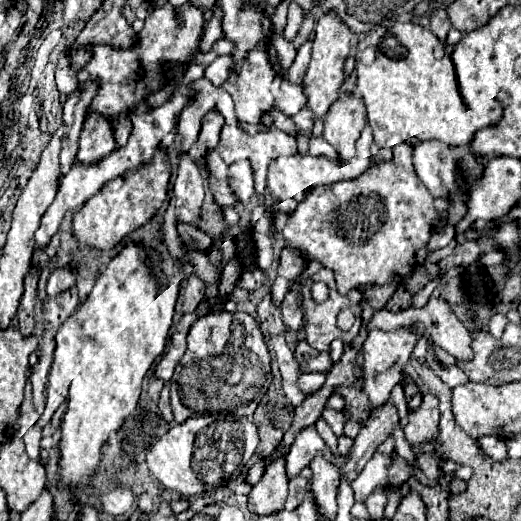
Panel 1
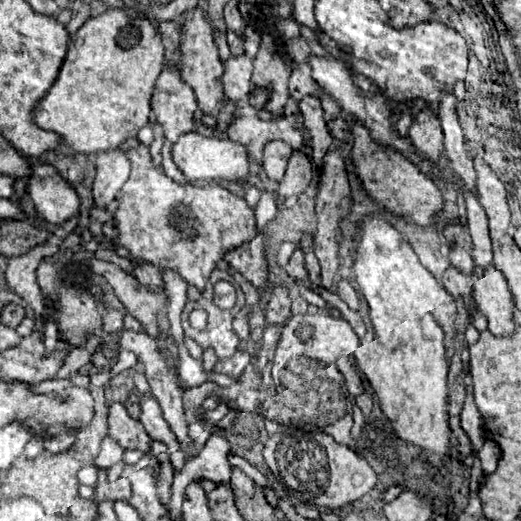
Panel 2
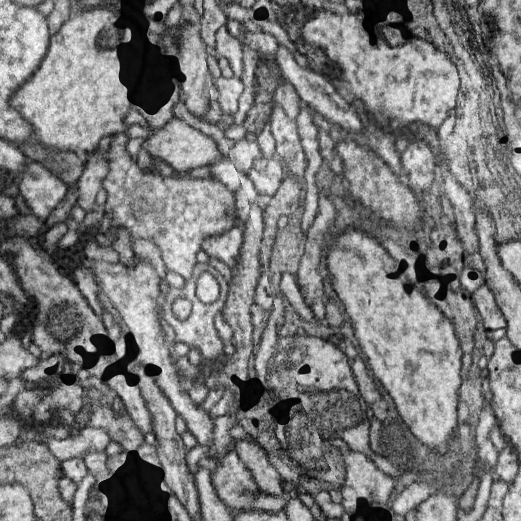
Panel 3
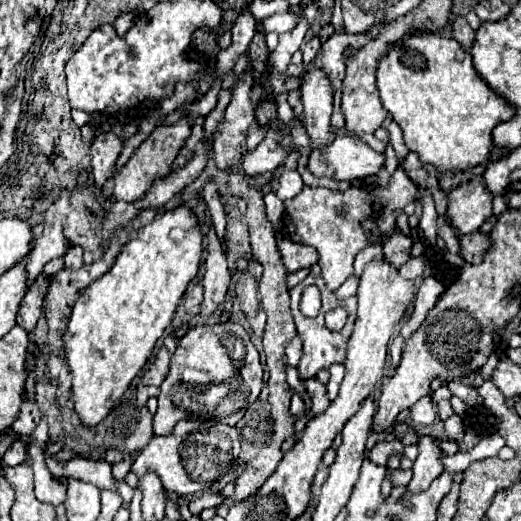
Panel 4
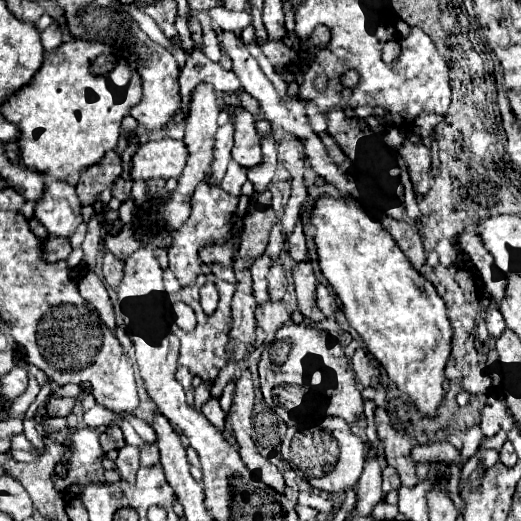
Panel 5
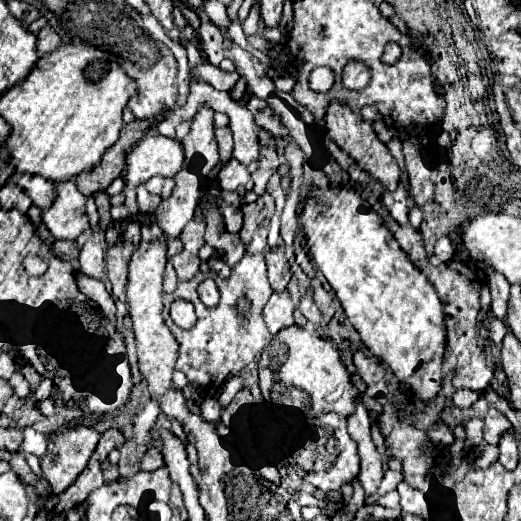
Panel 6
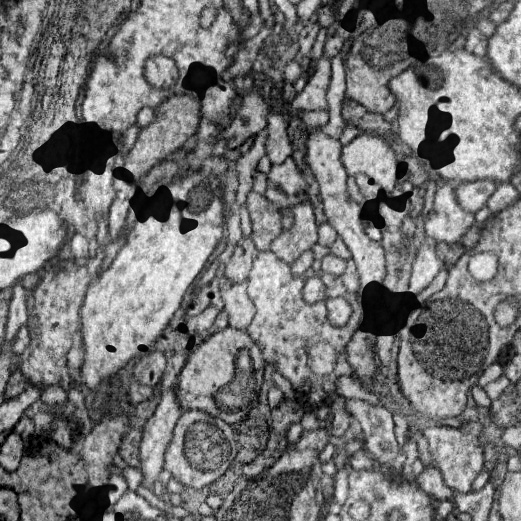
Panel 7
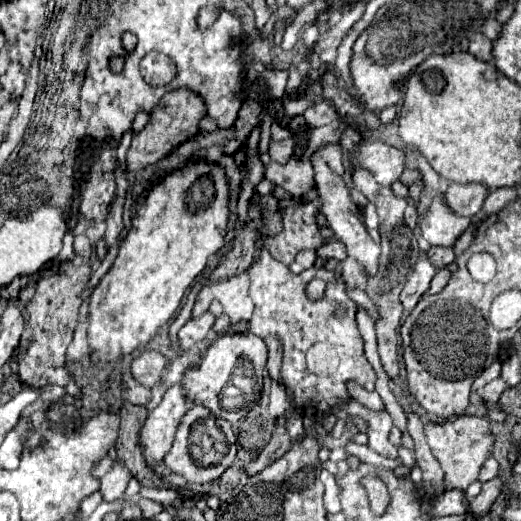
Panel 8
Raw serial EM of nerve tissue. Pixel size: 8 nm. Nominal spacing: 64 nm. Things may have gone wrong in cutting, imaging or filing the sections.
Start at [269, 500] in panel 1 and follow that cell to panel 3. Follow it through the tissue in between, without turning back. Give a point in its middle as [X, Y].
[264, 476]

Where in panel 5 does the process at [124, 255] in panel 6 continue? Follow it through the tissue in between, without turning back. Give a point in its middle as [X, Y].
[112, 267]

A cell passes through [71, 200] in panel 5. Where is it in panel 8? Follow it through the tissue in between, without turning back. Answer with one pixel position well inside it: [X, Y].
[441, 227]

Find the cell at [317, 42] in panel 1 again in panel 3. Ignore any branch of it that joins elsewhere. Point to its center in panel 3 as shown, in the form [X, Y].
[190, 63]

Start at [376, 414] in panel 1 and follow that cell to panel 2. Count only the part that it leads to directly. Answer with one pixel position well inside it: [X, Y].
[150, 418]

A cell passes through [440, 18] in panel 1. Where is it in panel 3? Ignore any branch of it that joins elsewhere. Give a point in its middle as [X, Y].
[61, 9]

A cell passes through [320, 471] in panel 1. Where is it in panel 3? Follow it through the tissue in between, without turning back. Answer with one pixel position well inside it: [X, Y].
[215, 518]

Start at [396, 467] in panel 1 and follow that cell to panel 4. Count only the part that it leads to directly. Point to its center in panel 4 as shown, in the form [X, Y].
[400, 479]

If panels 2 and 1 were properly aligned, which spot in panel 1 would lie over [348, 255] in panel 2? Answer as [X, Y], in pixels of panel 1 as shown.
[172, 271]

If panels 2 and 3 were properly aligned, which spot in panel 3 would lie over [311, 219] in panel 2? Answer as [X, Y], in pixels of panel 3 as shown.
[302, 241]

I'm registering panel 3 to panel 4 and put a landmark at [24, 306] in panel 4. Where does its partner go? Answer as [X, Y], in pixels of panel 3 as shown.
[499, 321]

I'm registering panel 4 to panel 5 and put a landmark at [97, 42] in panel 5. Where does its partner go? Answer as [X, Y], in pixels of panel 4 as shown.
[423, 42]

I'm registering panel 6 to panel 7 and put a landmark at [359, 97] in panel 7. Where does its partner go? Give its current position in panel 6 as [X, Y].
[161, 97]

